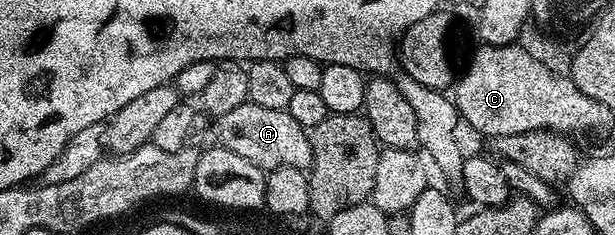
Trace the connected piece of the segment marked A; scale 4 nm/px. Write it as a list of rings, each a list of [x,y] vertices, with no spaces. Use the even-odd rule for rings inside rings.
[[[248,103],[229,111],[229,115],[221,115],[214,124],[219,132],[218,144],[241,155],[241,159],[249,159],[249,163],[259,169],[270,171],[284,165],[310,170],[313,154],[308,130],[299,126],[286,109],[273,111],[270,107],[257,107]]]

